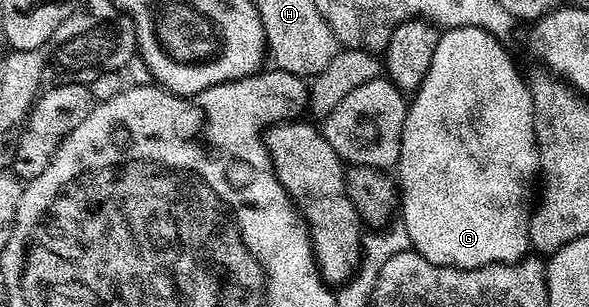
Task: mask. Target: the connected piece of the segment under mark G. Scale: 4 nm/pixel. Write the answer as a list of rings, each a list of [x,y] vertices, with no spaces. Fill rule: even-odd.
[[[461,26],[460,28],[452,28],[451,30],[442,30],[438,36],[436,52],[432,55],[432,64],[428,64],[428,72],[424,76],[424,80],[420,84],[420,88],[413,91],[412,97],[409,99],[406,107],[406,119],[404,120],[404,128],[402,129],[400,156],[398,157],[398,165],[396,167],[396,182],[400,187],[400,221],[408,228],[408,236],[410,237],[411,247],[417,250],[420,256],[424,256],[424,260],[428,260],[432,264],[455,266],[461,270],[470,270],[474,266],[491,266],[497,262],[519,262],[520,259],[527,257],[532,250],[530,245],[530,215],[532,213],[532,198],[530,202],[530,193],[532,193],[533,190],[535,193],[536,179],[540,174],[540,167],[538,165],[538,141],[534,135],[534,97],[530,94],[527,79],[522,79],[522,74],[518,71],[517,64],[510,59],[509,52],[502,46],[505,45],[503,45],[499,39],[495,38],[494,35],[489,34],[484,28]]]

